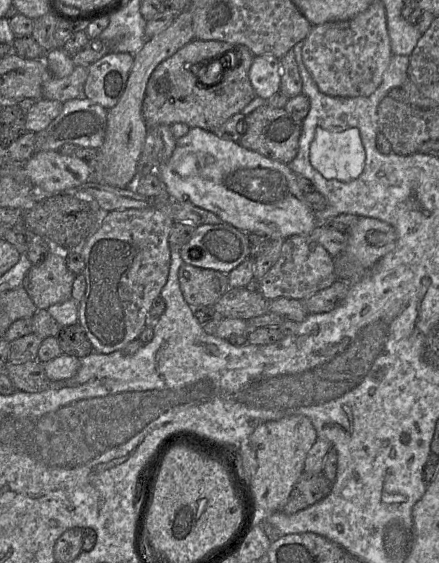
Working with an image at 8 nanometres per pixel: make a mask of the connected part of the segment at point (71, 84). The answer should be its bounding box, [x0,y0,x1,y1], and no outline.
[42,65,87,103]

